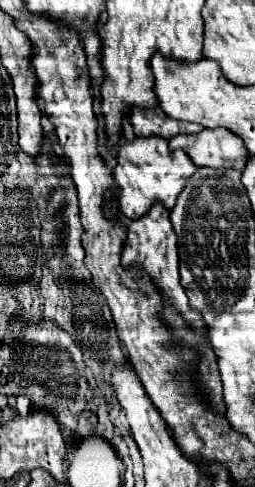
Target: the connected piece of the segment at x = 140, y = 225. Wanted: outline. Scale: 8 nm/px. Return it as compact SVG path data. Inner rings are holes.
M155 203L147 215L135 219L135 221L127 221L127 239L123 245L123 253L121 253L121 263L123 267L131 265L131 263L143 263L143 267L147 269L147 273L151 275L153 283L171 297L171 303L179 309L179 313L193 325L193 327L201 327L201 315L195 311L191 313L189 307L189 299L185 295L183 285L179 283L179 257L177 257L177 235L171 227L171 219L169 219L169 211L163 207L163 203Z

